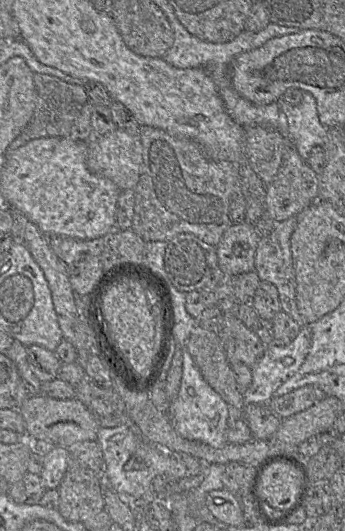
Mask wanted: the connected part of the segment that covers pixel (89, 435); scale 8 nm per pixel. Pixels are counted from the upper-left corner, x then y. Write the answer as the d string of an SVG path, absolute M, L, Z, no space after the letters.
M44 395L27 396L19 407L28 440L44 440L55 447L72 448L84 441L96 441L100 429L99 417L77 398L55 399Z

